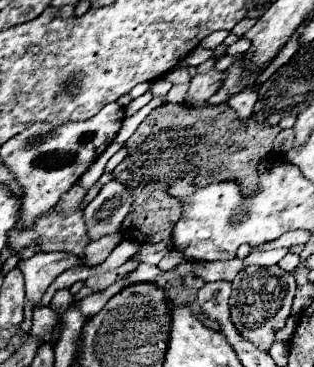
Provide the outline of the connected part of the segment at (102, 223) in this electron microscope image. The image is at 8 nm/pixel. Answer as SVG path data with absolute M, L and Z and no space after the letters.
M117 180L107 182L97 198L85 208L85 224L89 240L99 240L103 236L119 234L121 224L131 208L131 192L125 184Z

